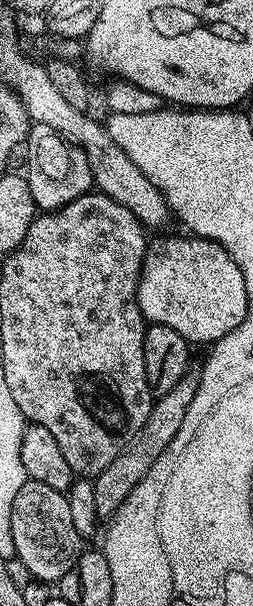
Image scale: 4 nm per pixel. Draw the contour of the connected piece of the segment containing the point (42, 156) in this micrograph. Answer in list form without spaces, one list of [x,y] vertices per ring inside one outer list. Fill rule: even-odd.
[[[33,124],[29,130],[27,149],[29,148],[29,172],[27,179],[31,198],[41,212],[55,212],[67,206],[75,198],[84,196],[94,187],[91,166],[87,162],[87,153],[79,145],[65,140],[51,126]]]

